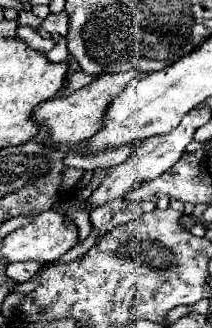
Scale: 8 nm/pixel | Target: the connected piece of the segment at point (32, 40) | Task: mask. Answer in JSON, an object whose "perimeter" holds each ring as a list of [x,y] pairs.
{"perimeter":[[[29,26],[18,27],[17,35],[20,39],[26,42],[31,48],[43,53],[49,52],[55,45],[55,41],[41,38],[35,29]]]}

